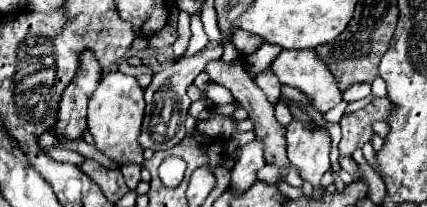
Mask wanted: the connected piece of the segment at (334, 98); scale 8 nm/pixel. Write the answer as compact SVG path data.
M282 49L272 61L270 69L282 85L298 87L304 91L320 113L326 113L342 101L342 93L336 87L334 75L328 71L328 67L324 67L316 51Z

